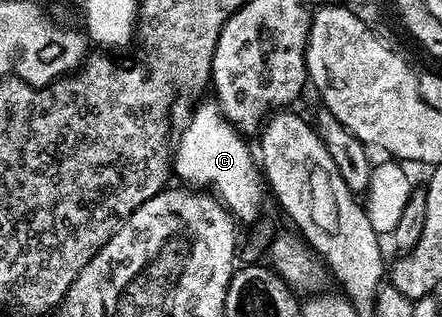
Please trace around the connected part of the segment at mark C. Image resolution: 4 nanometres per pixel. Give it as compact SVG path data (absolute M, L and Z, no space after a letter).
M216 102L201 103L194 109L189 124L182 129L181 140L178 143L176 140L171 155L171 171L176 178L178 175L182 179L178 179L182 184L208 189L225 204L234 220L249 225L262 214L263 175L254 152L252 155L241 139L244 139L242 132L222 117Z

